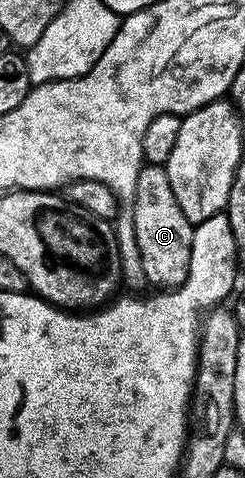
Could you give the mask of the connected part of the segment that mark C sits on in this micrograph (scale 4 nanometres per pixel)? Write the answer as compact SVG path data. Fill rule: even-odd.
M143 164L136 179L134 226L136 243L140 246L140 263L144 263L147 282L162 291L184 284L192 259L194 226L184 217L163 166Z

